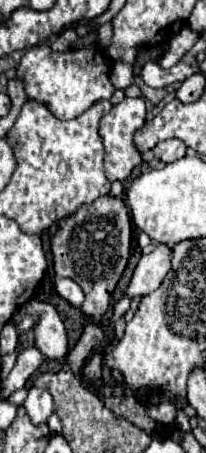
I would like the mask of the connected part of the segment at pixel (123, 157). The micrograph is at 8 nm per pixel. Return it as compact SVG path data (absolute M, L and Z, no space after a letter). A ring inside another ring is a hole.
M123 98L109 114L101 118L99 134L103 138L105 146L104 168L109 182L115 180L125 180L135 166L141 164L141 152L133 146L133 134L143 126L145 122L145 100L143 98Z

